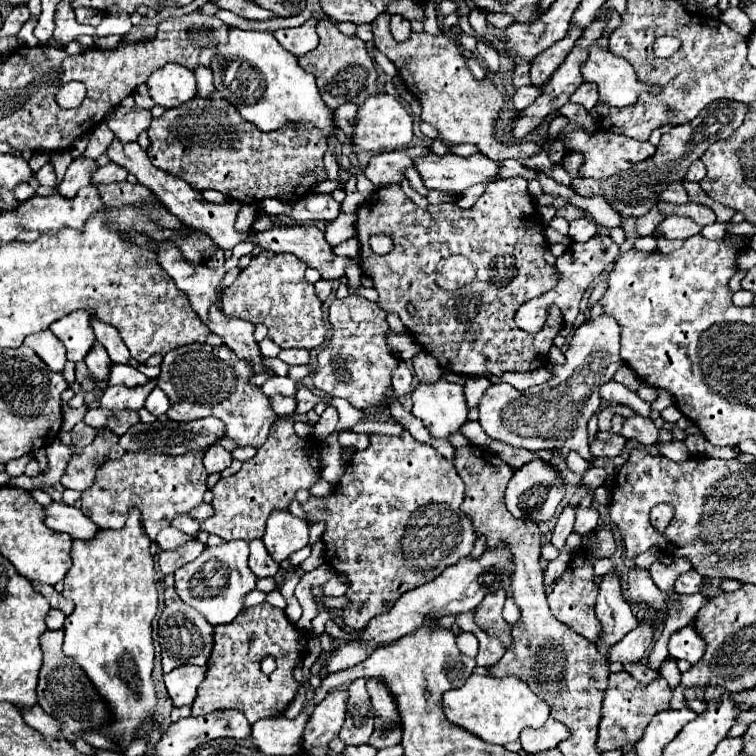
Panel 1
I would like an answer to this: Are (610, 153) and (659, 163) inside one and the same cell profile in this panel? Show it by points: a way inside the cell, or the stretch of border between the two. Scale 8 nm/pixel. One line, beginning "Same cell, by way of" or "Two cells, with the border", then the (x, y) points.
Two cells, with the border (599, 179), (611, 178), (611, 175), (614, 175), (616, 172), (629, 170), (637, 163), (651, 158), (655, 154), (656, 147)

